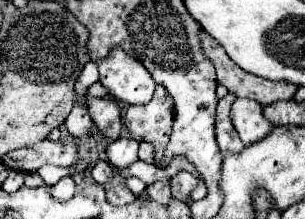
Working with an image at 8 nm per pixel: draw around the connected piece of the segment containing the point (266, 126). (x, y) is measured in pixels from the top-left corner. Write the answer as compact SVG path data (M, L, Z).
M238 97L232 103L230 117L232 117L232 125L234 125L234 129L240 135L244 145L260 141L262 137L266 137L266 133L270 129L274 129L274 125L264 119L262 105L254 103L252 99L240 99Z

